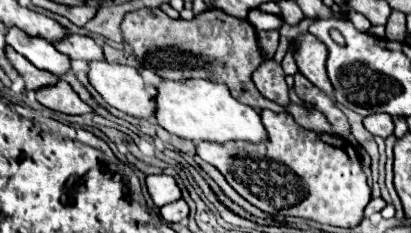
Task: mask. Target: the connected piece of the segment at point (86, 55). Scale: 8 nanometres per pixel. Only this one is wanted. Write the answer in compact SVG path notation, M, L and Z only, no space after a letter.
M66 34L64 40L56 40L52 42L62 54L66 54L70 60L104 60L102 48L88 36L80 36L80 34Z

